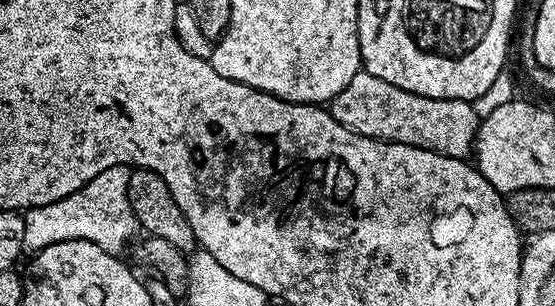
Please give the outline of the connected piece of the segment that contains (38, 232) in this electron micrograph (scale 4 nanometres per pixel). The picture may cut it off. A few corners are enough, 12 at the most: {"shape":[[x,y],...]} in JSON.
{"shape":[[114,166],[25,214],[26,249],[89,240],[122,255],[137,231]]}

